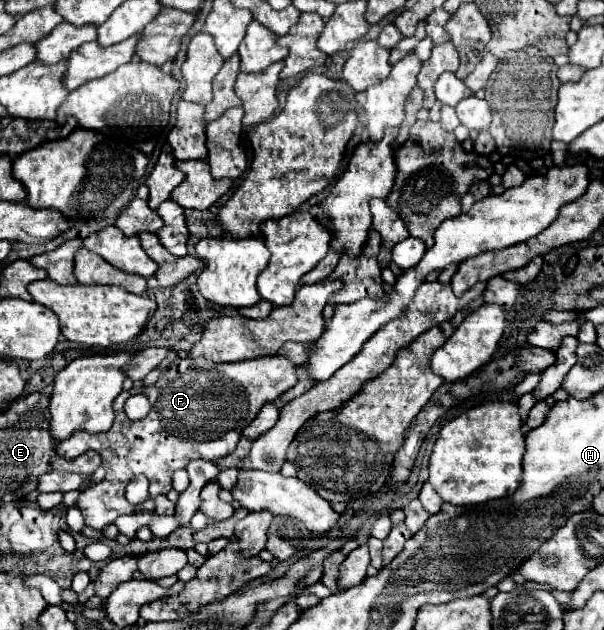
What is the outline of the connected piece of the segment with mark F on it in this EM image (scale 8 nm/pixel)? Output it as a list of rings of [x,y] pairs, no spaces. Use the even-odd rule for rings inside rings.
[[[280,355],[274,357],[258,357],[252,361],[238,361],[238,363],[212,363],[204,357],[196,357],[196,361],[190,359],[176,359],[156,381],[156,385],[152,387],[140,387],[138,393],[144,393],[152,405],[148,417],[140,419],[140,421],[128,421],[126,413],[124,413],[124,403],[130,397],[128,391],[122,391],[120,397],[114,401],[114,425],[108,433],[96,433],[96,435],[88,435],[88,433],[74,433],[68,441],[62,441],[56,451],[60,457],[66,459],[74,459],[86,451],[96,451],[100,453],[102,461],[104,461],[104,469],[106,469],[106,479],[98,485],[86,487],[80,491],[78,497],[78,509],[84,515],[84,523],[92,529],[102,529],[104,525],[110,525],[116,521],[116,517],[120,515],[132,515],[132,513],[140,513],[140,511],[152,511],[154,509],[154,497],[156,495],[166,495],[172,489],[172,473],[176,469],[184,469],[188,465],[188,461],[192,459],[200,459],[200,445],[206,441],[220,441],[220,457],[228,455],[236,449],[238,439],[242,435],[242,429],[252,421],[252,417],[256,417],[260,413],[260,409],[270,403],[276,401],[284,391],[288,391],[290,387],[294,387],[298,381],[296,377],[296,367]],[[136,475],[146,475],[146,479],[150,481],[150,499],[140,503],[140,505],[130,505],[124,497],[124,489],[128,485],[128,481]]]

